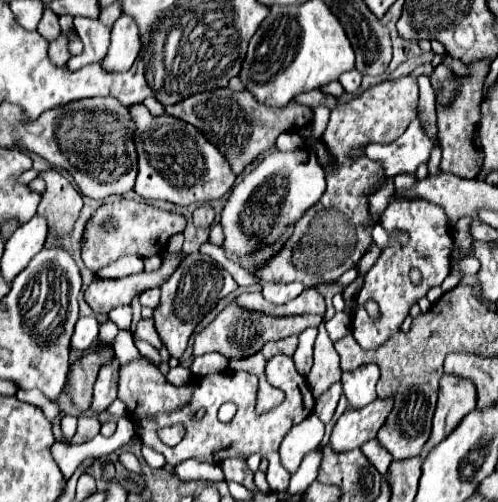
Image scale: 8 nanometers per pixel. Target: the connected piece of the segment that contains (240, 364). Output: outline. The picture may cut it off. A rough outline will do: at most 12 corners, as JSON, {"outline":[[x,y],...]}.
{"outline":[[261,353],[247,359],[233,359],[233,371],[249,371],[265,377],[265,361]]}

